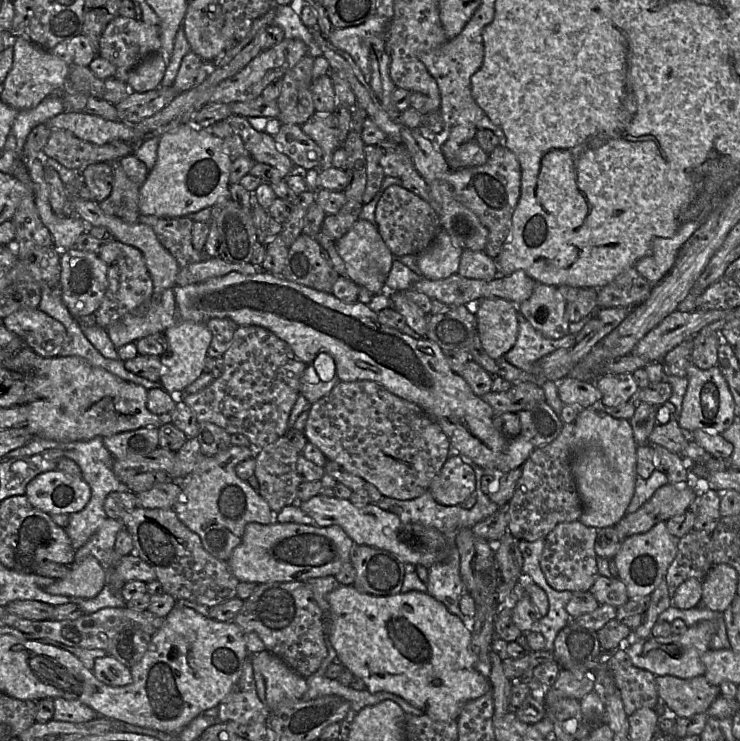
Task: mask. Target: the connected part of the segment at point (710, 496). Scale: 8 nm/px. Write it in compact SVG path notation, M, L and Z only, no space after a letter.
M714 490L698 491L697 497L689 507L695 515L693 530L712 534L718 525L721 495Z

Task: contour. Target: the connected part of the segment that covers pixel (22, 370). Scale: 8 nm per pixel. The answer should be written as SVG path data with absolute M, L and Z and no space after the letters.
M23 346L11 356L6 357L3 366L20 373L24 377L25 383L36 393L36 398L25 404L27 420L24 427L33 437L59 442L85 441L143 427L159 428L164 423L170 423L170 414L157 415L148 410L148 390L146 388L95 367L82 357L43 357Z

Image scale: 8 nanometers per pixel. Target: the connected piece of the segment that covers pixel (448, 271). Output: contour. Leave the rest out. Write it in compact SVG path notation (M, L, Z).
M441 229L431 245L416 256L422 277L440 280L457 274L462 249L445 229Z

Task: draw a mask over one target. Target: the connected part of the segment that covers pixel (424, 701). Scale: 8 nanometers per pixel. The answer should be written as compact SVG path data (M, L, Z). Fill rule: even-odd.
M339 585L336 589L327 595L327 601L330 605L330 620L328 621L328 640L337 653L337 659L352 674L363 680L366 690L370 693L389 692L395 694L410 705L422 710L425 715L436 721L457 720L463 706L470 700L477 699L491 690L491 683L487 677L484 677L476 668L477 656L472 649L472 632L467 629L459 617L452 614L446 606L436 600L428 593L411 591L398 593L392 596L374 596L358 591L353 585Z

